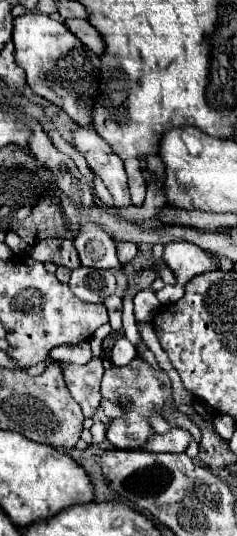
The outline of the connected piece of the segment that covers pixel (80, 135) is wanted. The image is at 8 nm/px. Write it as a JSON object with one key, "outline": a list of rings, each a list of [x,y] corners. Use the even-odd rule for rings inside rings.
{"outline":[[[76,126],[72,130],[74,148],[86,158],[90,170],[102,178],[104,186],[116,200],[116,208],[130,206],[130,192],[124,172],[124,162],[118,158],[112,148],[98,136],[94,126]]]}

